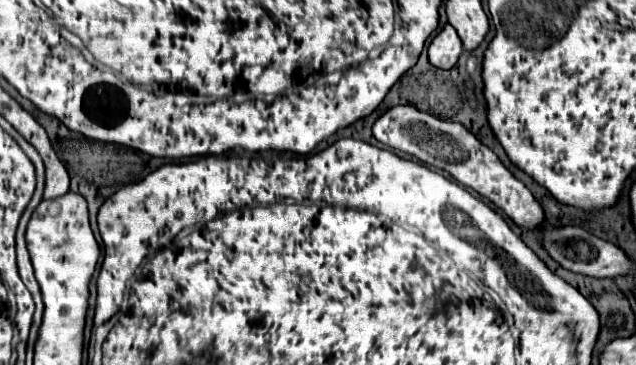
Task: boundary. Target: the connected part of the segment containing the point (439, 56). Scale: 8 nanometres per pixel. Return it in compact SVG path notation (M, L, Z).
M445 25L443 31L429 45L429 61L439 69L451 69L463 53L463 41L453 25Z

